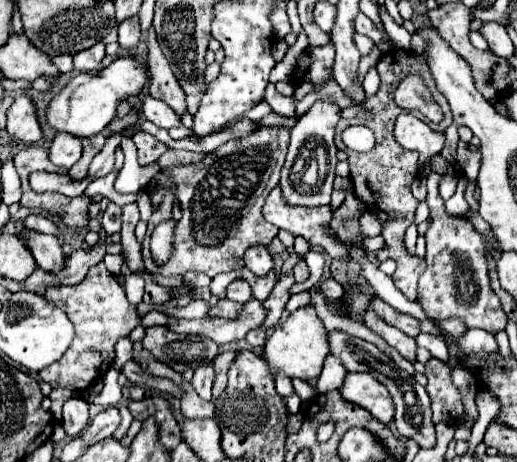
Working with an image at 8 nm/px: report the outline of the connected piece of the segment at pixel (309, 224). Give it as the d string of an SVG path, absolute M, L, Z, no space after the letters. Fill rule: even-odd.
M280 187L272 189L264 203L264 219L280 229L286 229L294 235L304 237L312 247L318 247L322 253L338 259L348 259L348 251L344 247L336 247L324 231L320 231L320 223L328 223L328 215L332 213L330 205L324 207L288 207L280 195Z

